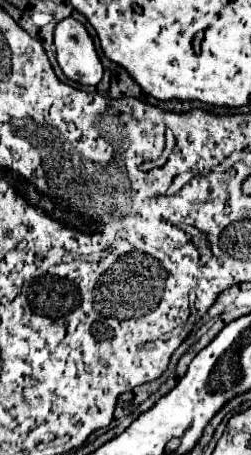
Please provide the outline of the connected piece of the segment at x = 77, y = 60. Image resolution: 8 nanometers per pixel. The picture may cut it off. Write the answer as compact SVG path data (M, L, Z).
M68 17L56 25L53 37L57 61L67 79L79 85L99 83L103 77L103 65L87 29L79 21Z

